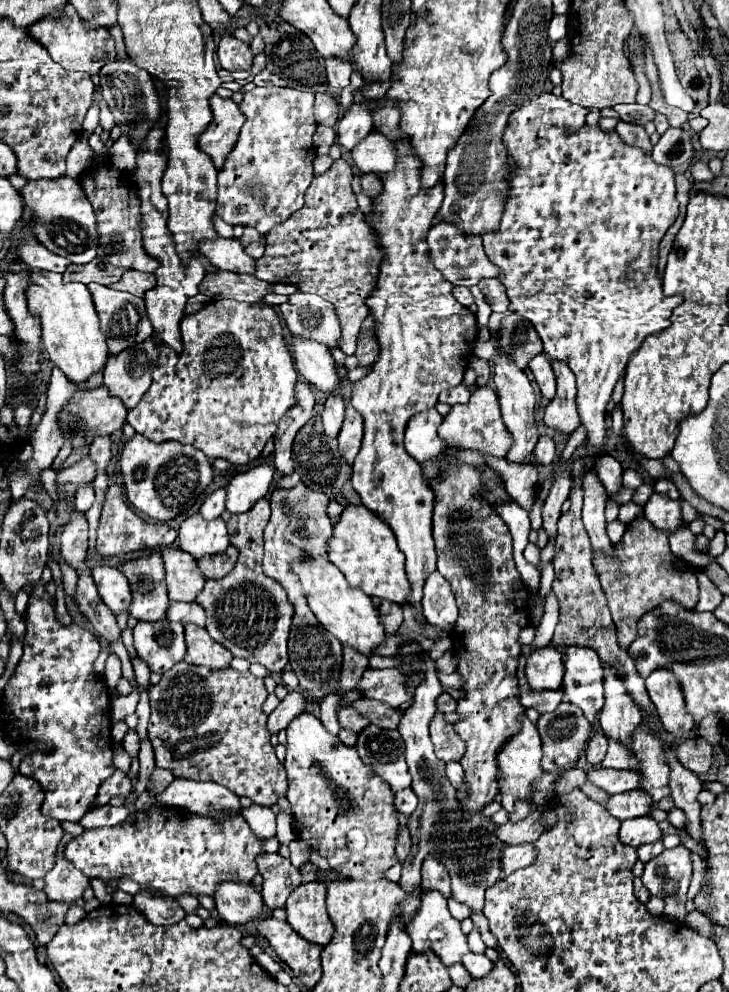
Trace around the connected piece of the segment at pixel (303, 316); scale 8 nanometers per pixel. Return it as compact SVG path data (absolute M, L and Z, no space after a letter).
M294 293L288 303L280 305L286 325L292 335L324 343L326 347L338 347L340 343L340 321L334 307L312 293Z

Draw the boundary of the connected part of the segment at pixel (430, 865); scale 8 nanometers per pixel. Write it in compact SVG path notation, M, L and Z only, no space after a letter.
M428 857L422 865L422 889L424 891L438 891L444 897L450 897L450 881L448 871L436 857Z

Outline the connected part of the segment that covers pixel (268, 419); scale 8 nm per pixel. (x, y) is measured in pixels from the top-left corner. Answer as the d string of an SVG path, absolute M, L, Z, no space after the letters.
M232 299L210 301L200 311L182 319L182 341L184 349L176 355L174 365L168 365L168 359L158 359L150 389L128 413L126 421L136 433L142 433L156 443L180 441L182 445L200 449L210 459L222 457L232 465L246 465L262 453L266 441L278 429L278 419L296 399L294 385L298 373L284 341L278 313L266 303L248 305Z

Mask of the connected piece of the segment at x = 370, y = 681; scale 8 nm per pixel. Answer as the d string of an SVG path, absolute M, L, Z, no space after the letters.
M368 667L364 671L364 677L360 679L360 685L356 685L356 689L360 689L366 697L388 703L390 707L400 707L412 697L408 693L406 683L408 683L408 677L400 669Z

